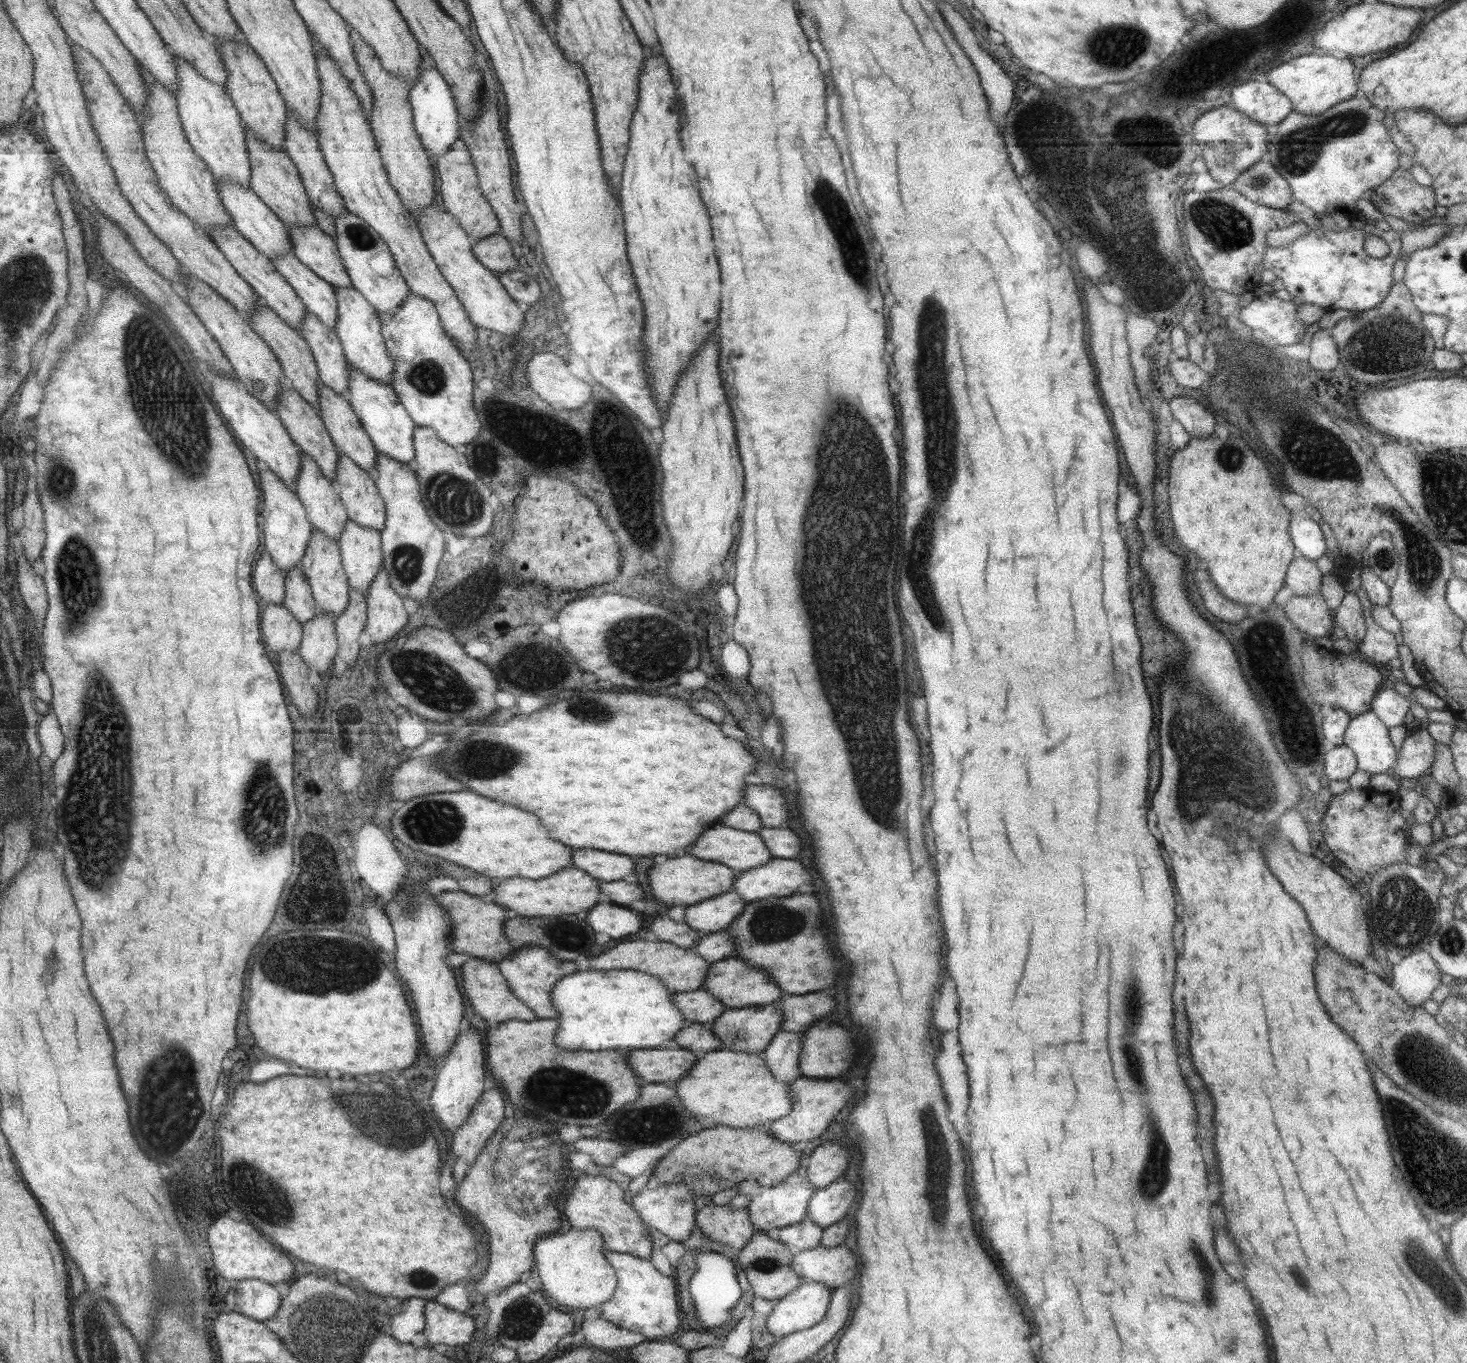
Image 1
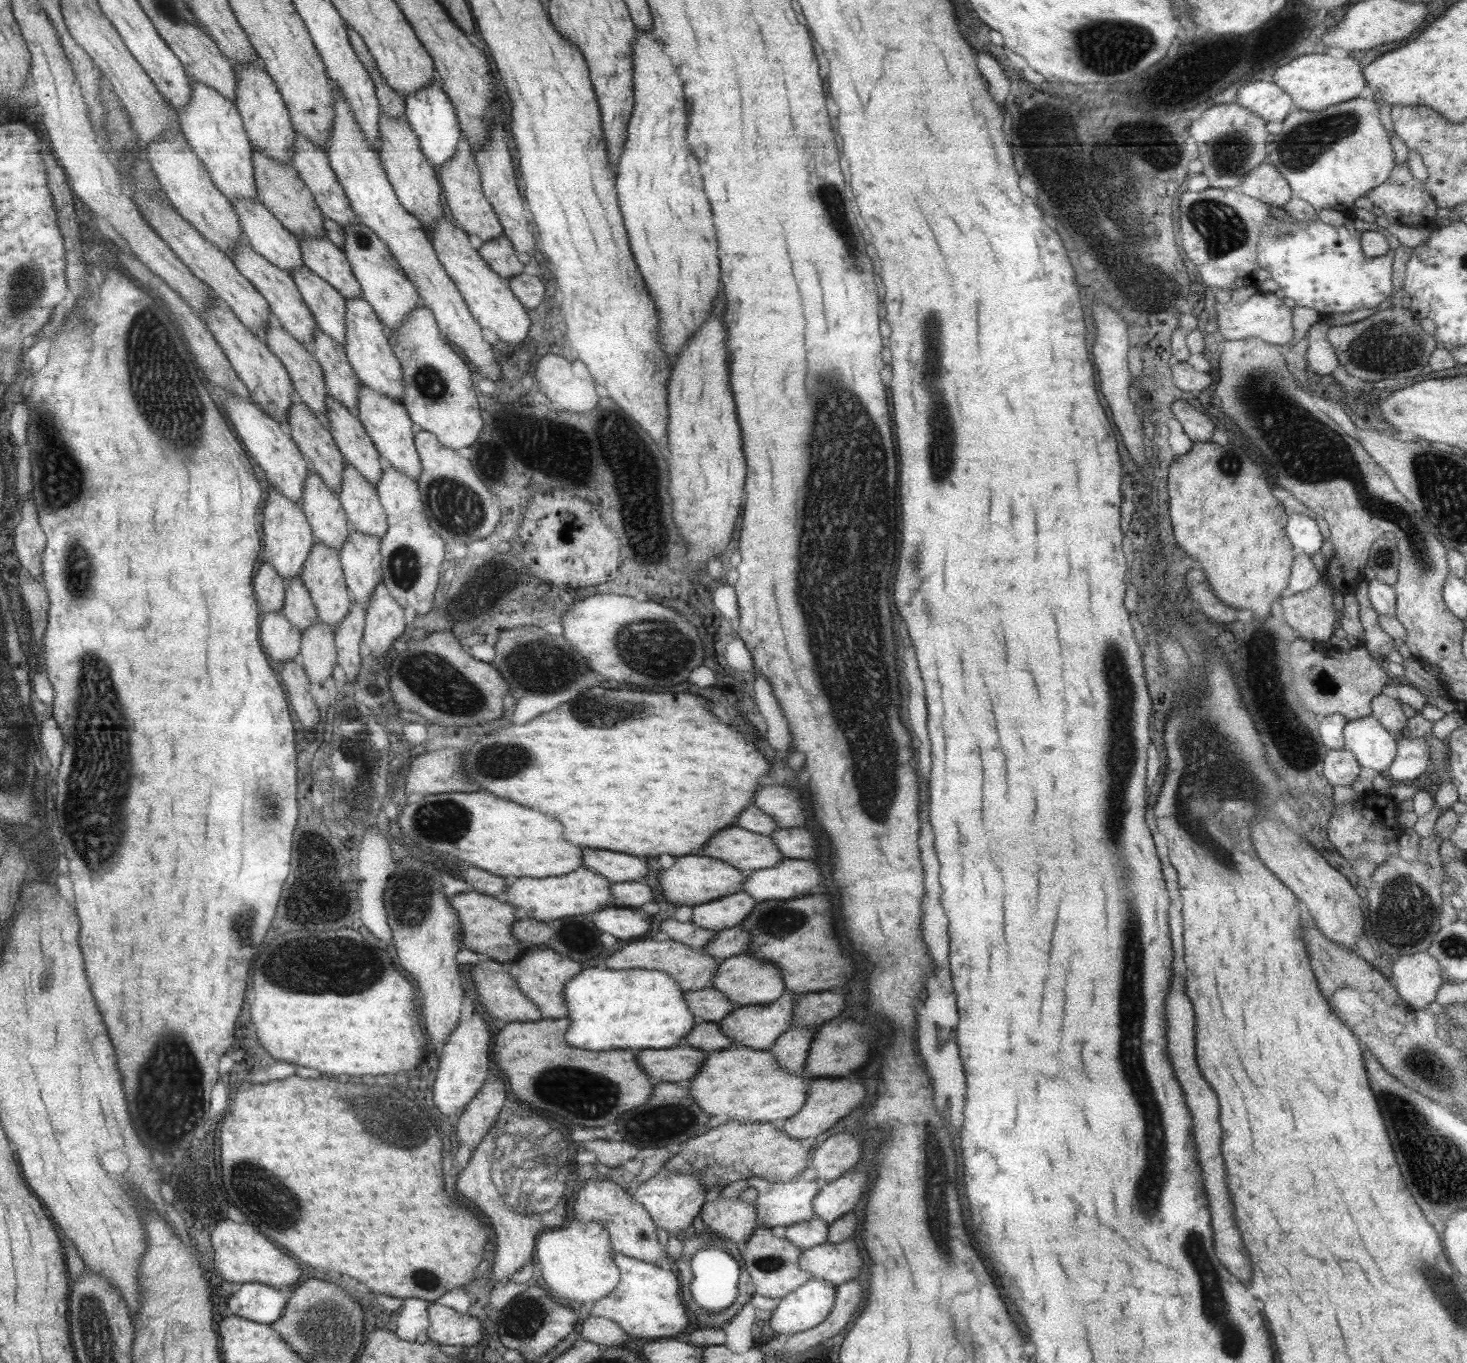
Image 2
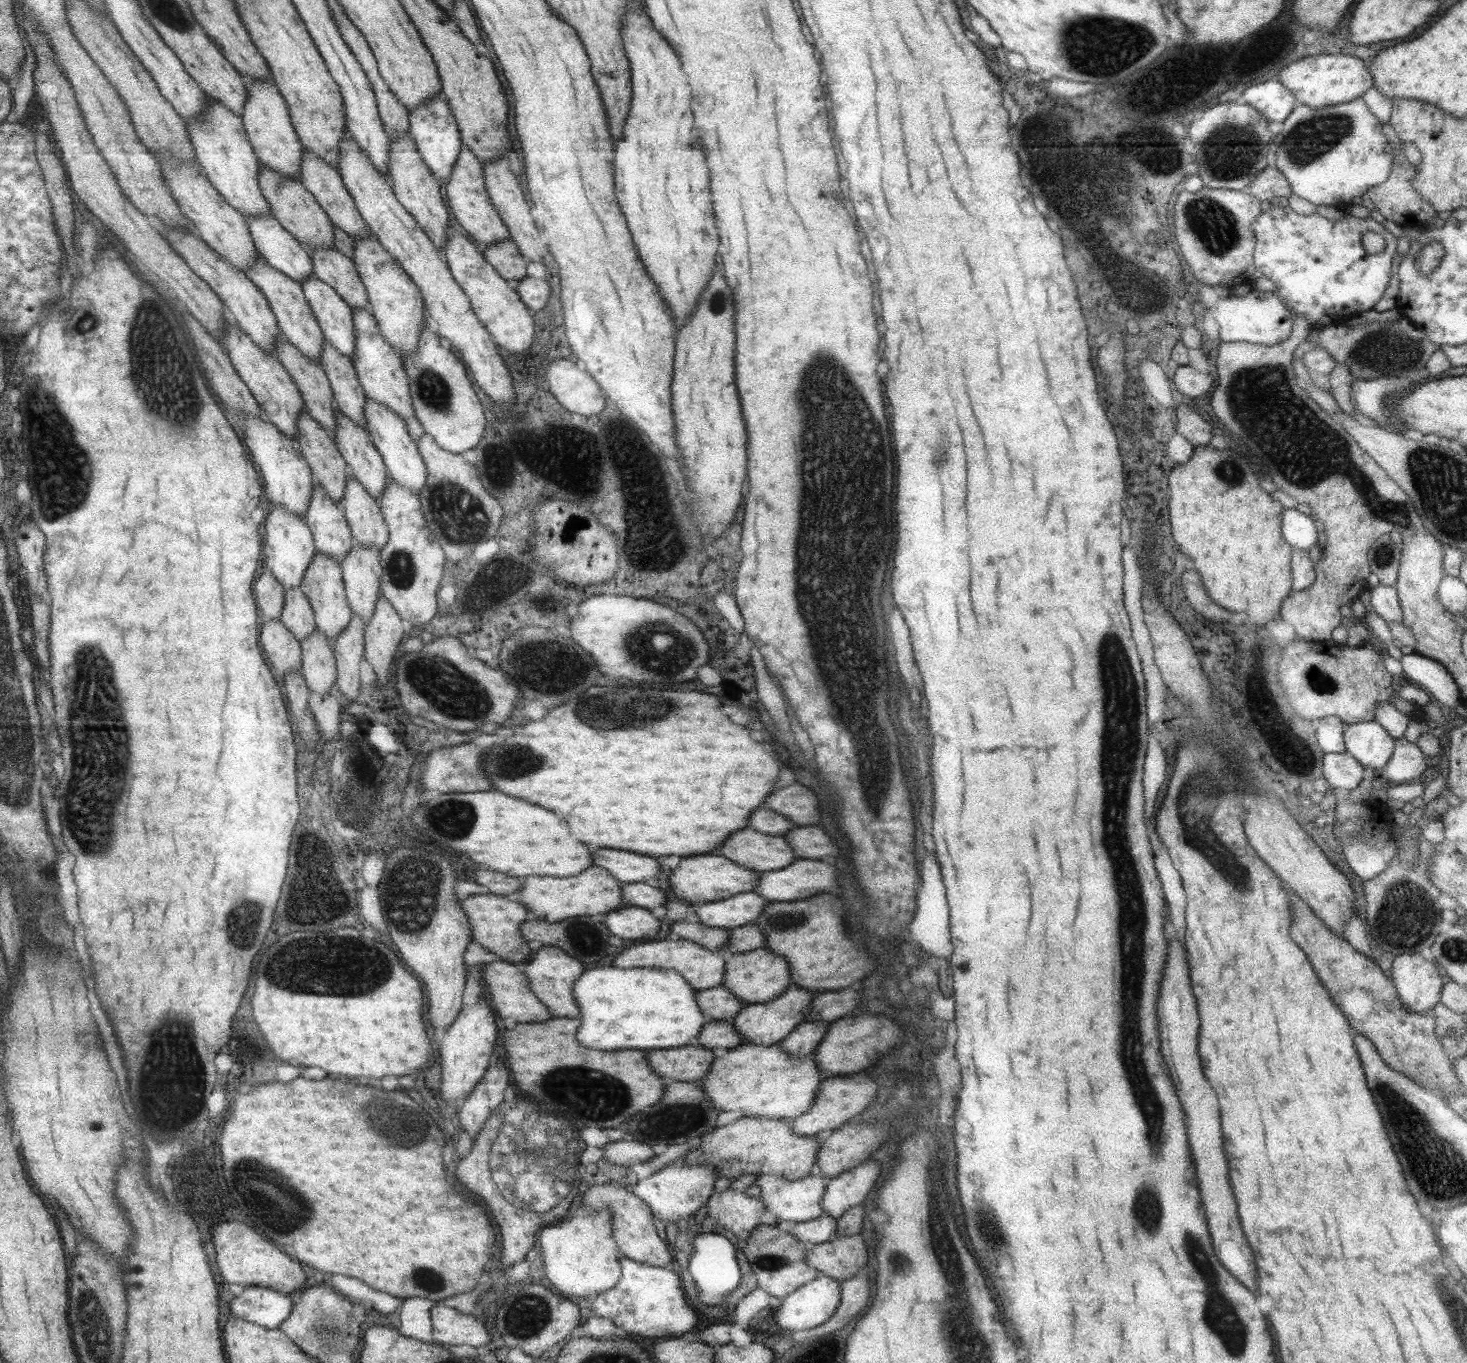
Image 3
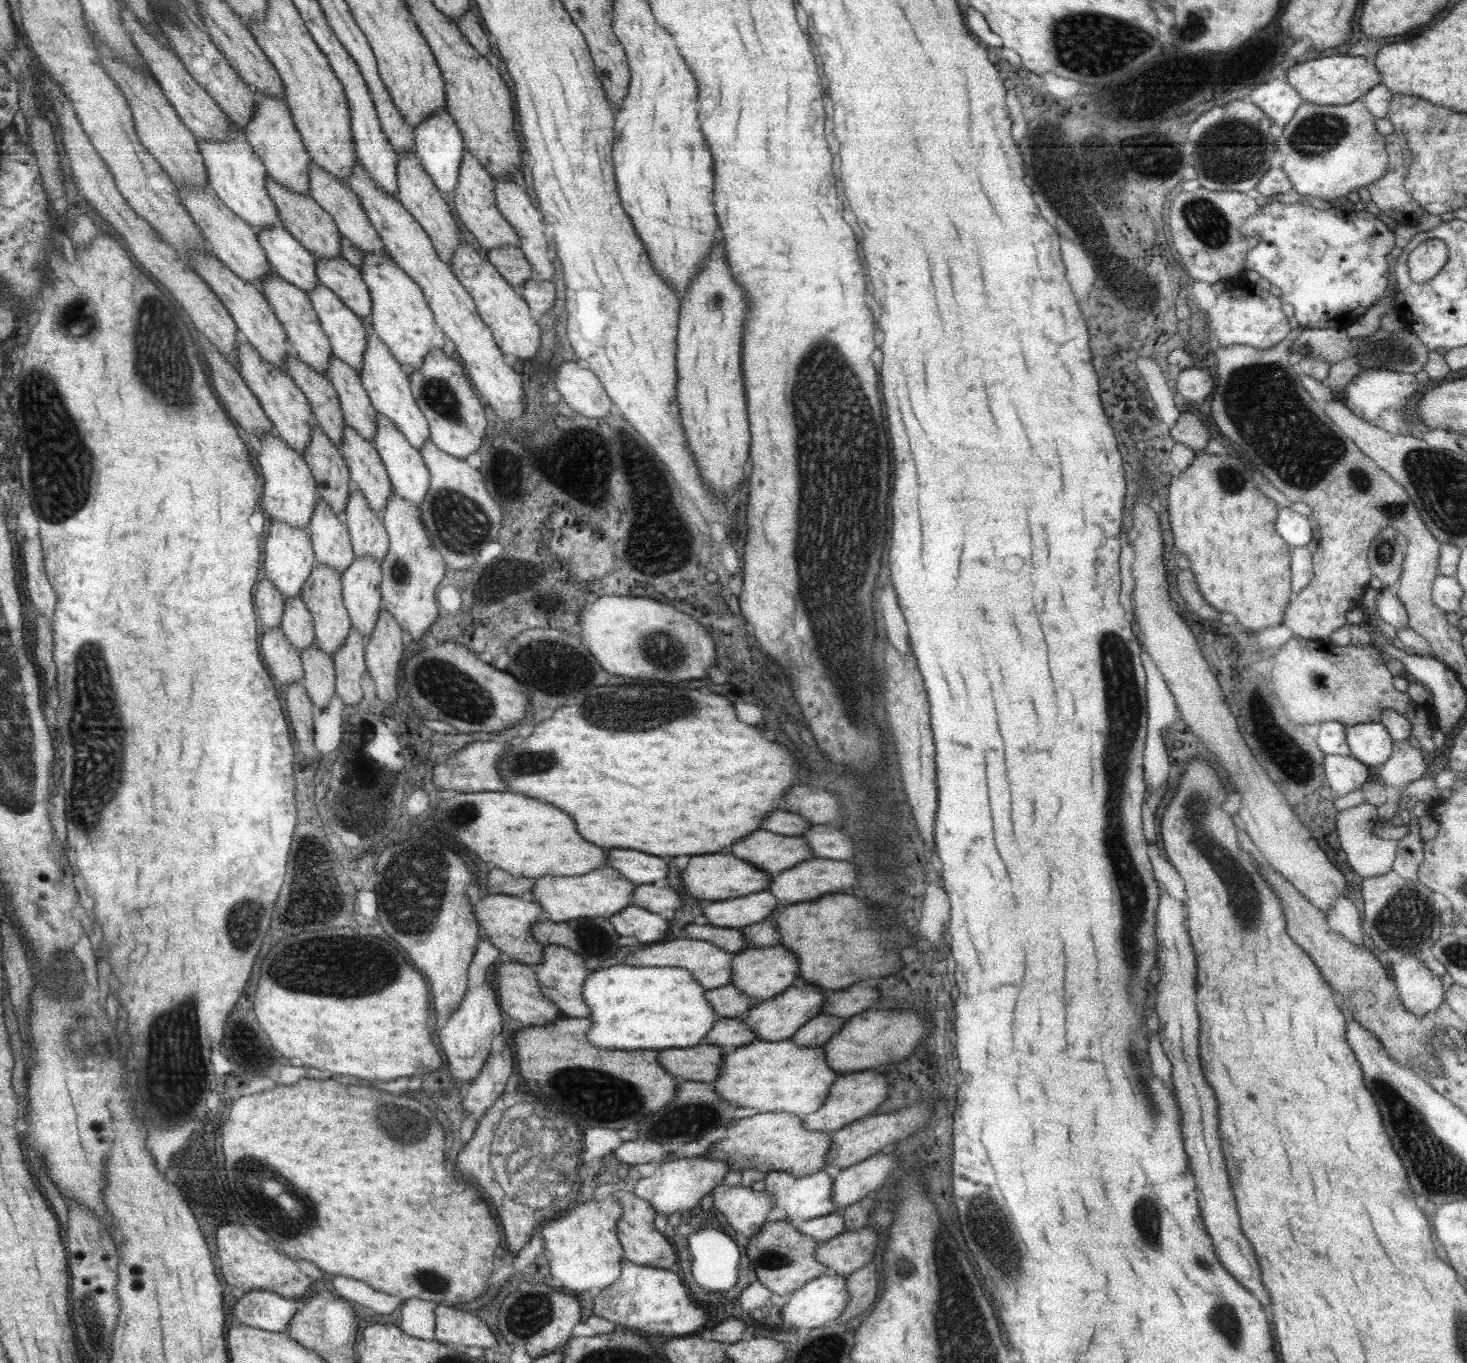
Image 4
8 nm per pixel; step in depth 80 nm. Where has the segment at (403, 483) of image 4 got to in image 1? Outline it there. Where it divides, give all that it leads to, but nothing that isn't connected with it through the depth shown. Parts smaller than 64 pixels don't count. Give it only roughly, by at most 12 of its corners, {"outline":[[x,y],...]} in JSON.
{"outline":[[348,363],[345,398],[376,452],[412,465],[409,418],[391,385]]}

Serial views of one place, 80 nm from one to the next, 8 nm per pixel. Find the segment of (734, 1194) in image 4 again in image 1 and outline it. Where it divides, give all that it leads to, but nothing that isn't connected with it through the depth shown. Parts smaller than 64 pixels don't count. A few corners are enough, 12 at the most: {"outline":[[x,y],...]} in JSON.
{"outline":[[701,1207],[694,1226],[737,1251],[756,1231],[746,1208]]}

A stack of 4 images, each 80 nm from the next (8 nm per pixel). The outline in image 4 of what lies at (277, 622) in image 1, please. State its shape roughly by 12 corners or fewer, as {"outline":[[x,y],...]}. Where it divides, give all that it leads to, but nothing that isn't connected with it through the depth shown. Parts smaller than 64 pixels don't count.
{"outline":[[264,628],[262,661],[284,689],[303,676],[300,652],[283,631]]}

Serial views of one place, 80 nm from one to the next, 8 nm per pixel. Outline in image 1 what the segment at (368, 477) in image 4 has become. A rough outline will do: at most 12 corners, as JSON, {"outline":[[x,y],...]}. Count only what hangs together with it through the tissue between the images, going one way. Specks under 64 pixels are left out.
{"outline":[[316,385],[317,413],[339,454],[374,474],[377,452],[349,401]]}

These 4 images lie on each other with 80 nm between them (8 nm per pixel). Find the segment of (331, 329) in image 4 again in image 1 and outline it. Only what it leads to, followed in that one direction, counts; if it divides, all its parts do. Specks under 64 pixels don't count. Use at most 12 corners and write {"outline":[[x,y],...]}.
{"outline":[[292,253],[270,260],[306,308],[334,330],[334,287]]}

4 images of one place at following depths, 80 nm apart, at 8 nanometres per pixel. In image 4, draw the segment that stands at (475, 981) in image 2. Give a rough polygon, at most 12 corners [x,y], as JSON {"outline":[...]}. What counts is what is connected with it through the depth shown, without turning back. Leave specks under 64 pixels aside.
{"outline":[[528,964],[493,969],[498,1006],[522,1025],[562,1016]]}

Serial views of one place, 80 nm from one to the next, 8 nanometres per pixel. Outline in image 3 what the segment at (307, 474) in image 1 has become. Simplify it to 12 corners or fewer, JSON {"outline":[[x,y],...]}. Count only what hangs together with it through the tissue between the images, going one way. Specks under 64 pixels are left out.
{"outline":[[313,484],[303,519],[338,563],[355,540],[340,503]]}

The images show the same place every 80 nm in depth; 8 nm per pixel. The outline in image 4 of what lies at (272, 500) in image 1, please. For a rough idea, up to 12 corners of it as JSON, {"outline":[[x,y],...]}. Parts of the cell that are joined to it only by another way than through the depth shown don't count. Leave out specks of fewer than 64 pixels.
{"outline":[[273,519],[262,569],[284,598],[317,564],[307,531]]}

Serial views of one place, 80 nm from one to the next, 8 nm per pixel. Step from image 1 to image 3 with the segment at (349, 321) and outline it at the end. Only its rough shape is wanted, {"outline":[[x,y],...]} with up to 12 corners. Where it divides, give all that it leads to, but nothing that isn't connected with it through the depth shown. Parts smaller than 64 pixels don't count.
{"outline":[[369,307],[352,309],[350,361],[366,398],[425,432],[411,406],[400,354]]}

